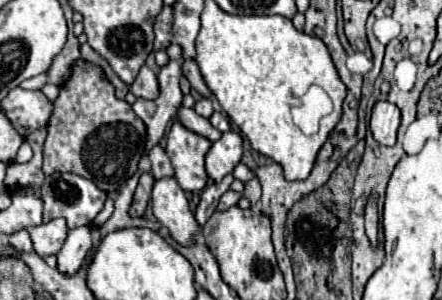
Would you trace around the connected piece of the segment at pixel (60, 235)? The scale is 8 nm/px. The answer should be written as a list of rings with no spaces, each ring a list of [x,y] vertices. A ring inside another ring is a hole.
[[[54,219],[50,223],[30,227],[28,233],[32,237],[34,251],[40,257],[56,255],[60,251],[60,247],[64,245],[64,241],[66,241],[66,221],[64,219]]]

